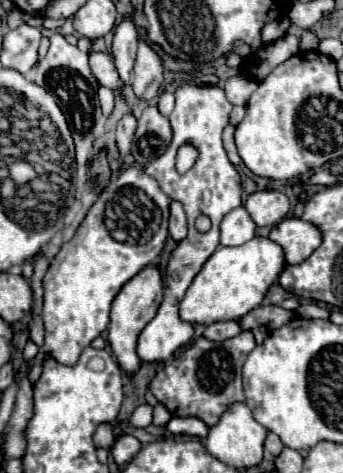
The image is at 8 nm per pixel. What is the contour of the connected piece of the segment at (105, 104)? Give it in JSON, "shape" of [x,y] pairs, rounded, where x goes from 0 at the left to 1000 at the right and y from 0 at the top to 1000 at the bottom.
{"shape":[[[289,182],[286,211],[292,214],[292,224],[297,228],[297,239],[303,239],[303,247],[315,247],[315,243],[327,239],[327,226],[332,226],[332,201],[327,201],[327,190]]]}

